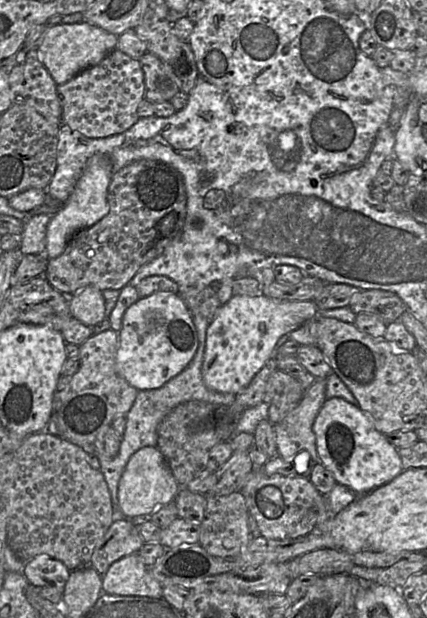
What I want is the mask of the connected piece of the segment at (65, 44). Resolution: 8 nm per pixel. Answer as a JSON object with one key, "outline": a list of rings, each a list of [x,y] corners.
{"outline":[[[87,22],[48,26],[38,47],[40,60],[59,86],[74,78],[82,70],[99,64],[117,46],[118,36]]]}

